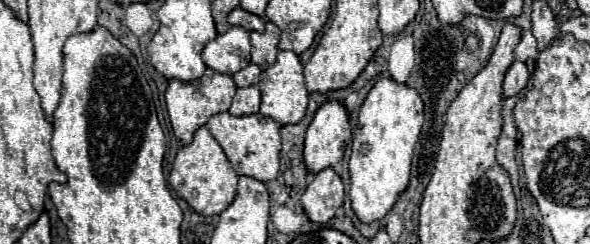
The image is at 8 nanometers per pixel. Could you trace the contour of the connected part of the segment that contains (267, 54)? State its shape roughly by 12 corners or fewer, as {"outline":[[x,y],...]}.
{"outline":[[266,23],[250,33],[252,63],[268,69],[276,63],[280,29]]}

